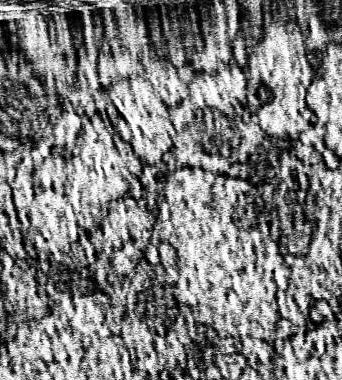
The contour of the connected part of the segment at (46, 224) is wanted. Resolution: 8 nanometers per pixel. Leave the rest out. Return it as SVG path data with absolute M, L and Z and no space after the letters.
M41 189L35 193L33 203L27 209L29 217L29 237L31 243L37 251L47 251L47 253L57 253L57 251L70 251L70 245L78 241L79 226L71 203L61 191L55 189Z

